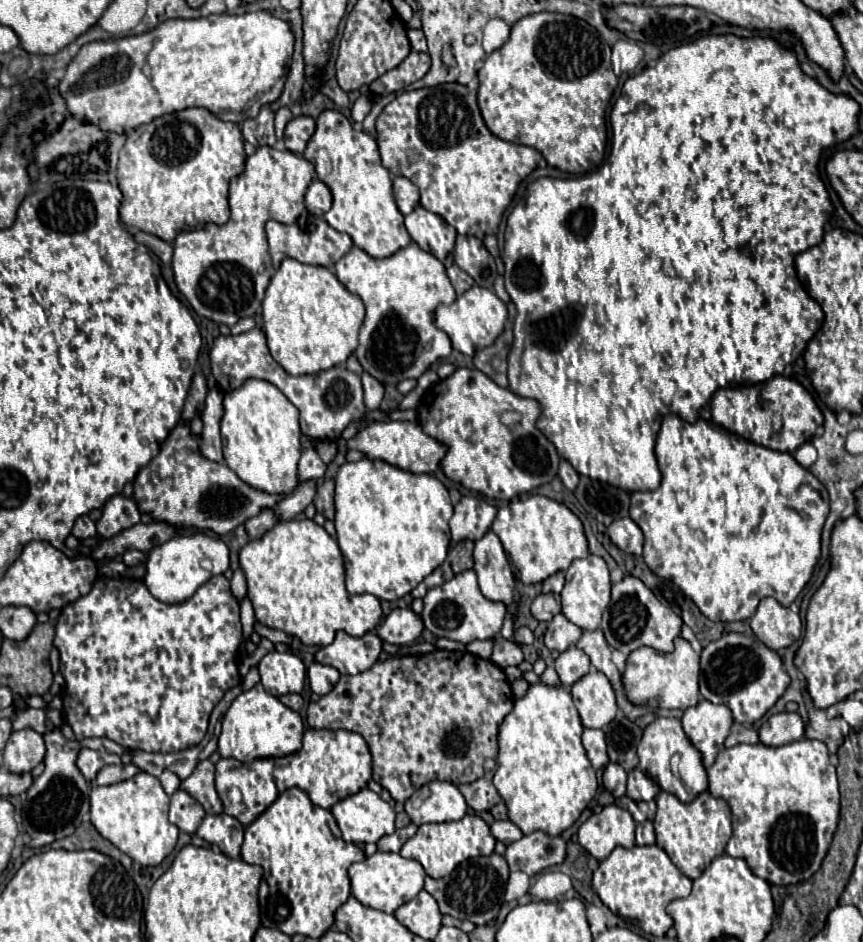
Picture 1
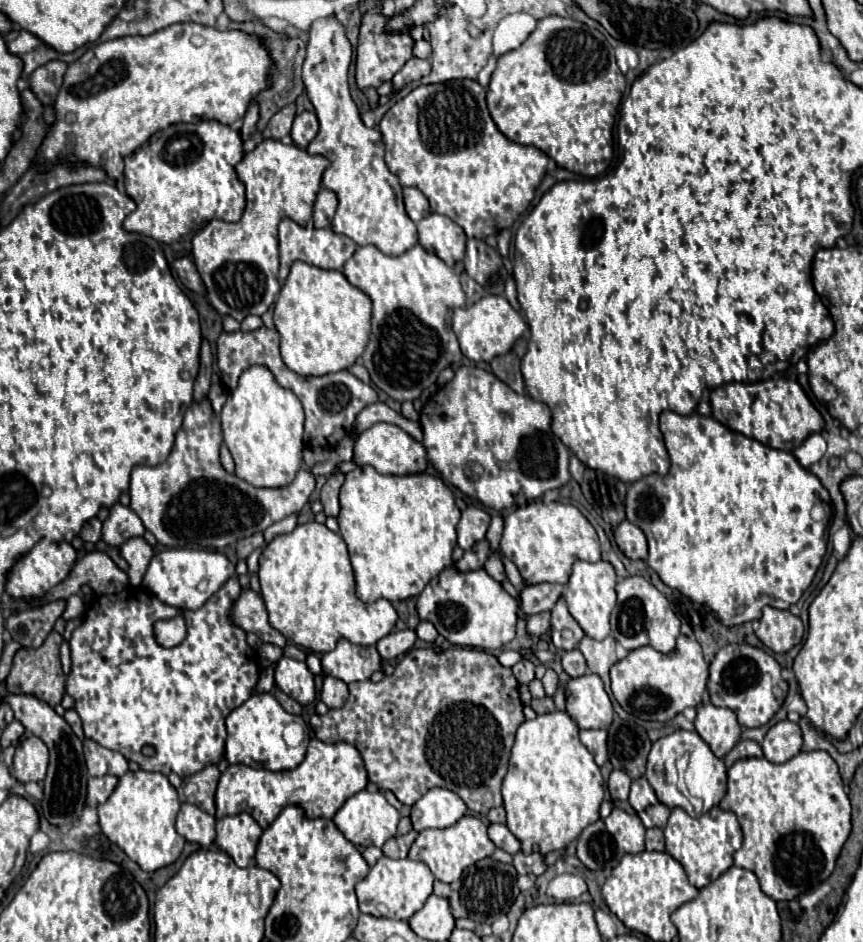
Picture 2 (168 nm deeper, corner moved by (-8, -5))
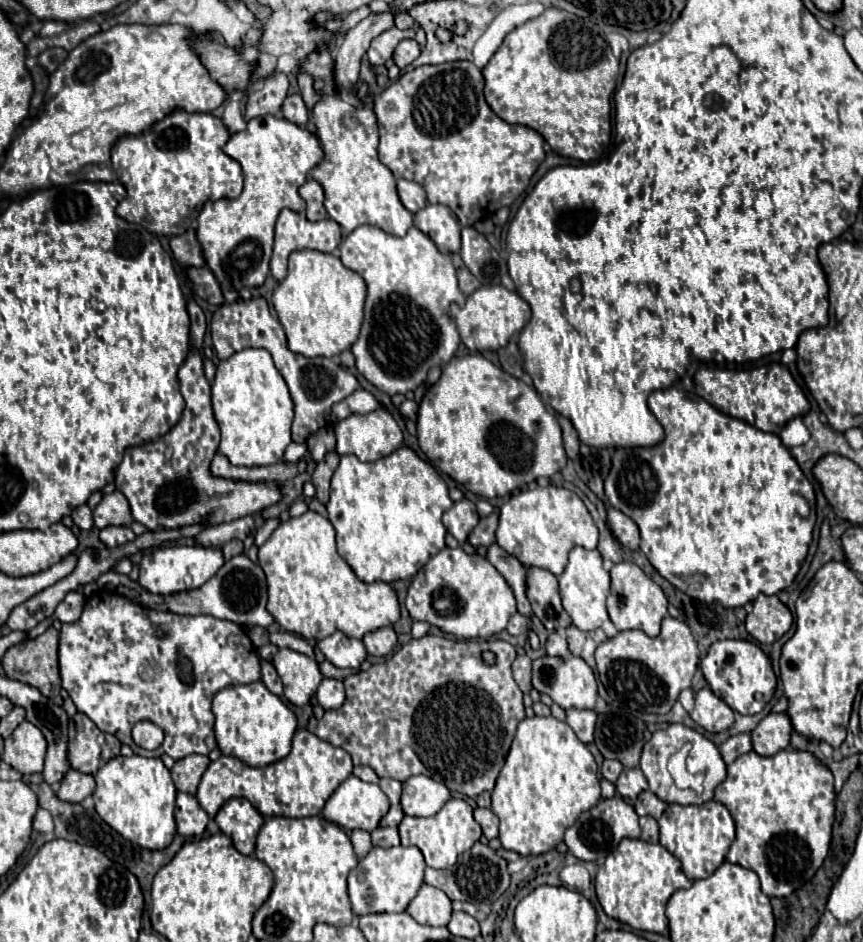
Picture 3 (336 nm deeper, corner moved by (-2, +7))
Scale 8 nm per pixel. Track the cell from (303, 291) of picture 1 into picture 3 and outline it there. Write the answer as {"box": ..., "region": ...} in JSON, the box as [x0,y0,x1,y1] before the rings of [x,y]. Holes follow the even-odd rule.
{"box":[273,250,365,358],"region":[[[301,250],[289,256],[289,274],[273,290],[273,306],[285,328],[287,348],[305,358],[331,358],[349,350],[359,338],[363,324],[365,280],[345,268],[333,254]]]}

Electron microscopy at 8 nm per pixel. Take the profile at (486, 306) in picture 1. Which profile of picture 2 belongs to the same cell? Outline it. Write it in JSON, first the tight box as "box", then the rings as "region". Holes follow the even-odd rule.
{"box":[453,296,527,362],"region":[[[485,296],[469,308],[455,308],[453,332],[461,344],[463,354],[473,362],[491,362],[495,356],[507,354],[515,340],[527,330],[525,318],[511,308],[505,296]]]}

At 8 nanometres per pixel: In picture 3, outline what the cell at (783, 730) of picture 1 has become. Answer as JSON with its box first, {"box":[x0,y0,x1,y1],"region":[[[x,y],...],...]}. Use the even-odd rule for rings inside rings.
{"box":[751,712,793,756],"region":[[[785,712],[767,714],[757,724],[757,728],[751,732],[753,750],[757,754],[761,754],[761,756],[777,754],[779,750],[789,746],[791,730],[793,730],[793,726],[791,726],[791,720],[789,720],[789,716]]]}

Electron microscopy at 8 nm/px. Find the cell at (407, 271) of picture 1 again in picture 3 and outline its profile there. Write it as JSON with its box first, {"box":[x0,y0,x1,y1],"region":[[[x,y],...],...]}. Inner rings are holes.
{"box":[339,226,465,396],"region":[[[359,226],[341,242],[339,250],[343,266],[361,274],[367,284],[363,328],[357,342],[351,346],[357,360],[357,370],[373,386],[389,396],[415,390],[419,384],[425,382],[431,366],[441,366],[451,360],[461,342],[455,322],[449,318],[449,304],[465,304],[465,296],[457,286],[451,256],[441,254],[433,240],[429,240],[429,236],[425,236],[415,226],[403,238],[391,236],[377,226]]]}

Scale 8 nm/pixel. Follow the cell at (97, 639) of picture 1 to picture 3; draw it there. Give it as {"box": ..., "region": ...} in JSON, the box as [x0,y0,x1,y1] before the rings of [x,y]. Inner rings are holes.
{"box":[59,592,261,760],"region":[[[113,592],[91,594],[81,618],[73,624],[61,626],[59,668],[63,688],[69,692],[77,710],[89,716],[99,730],[117,736],[121,744],[131,746],[139,756],[169,754],[173,760],[181,760],[189,754],[209,754],[217,748],[213,732],[215,716],[209,712],[215,694],[231,684],[247,684],[261,678],[257,650],[241,626],[205,614],[179,616],[161,610],[147,610],[145,606]],[[159,630],[167,632],[167,636],[159,638]],[[139,720],[151,720],[163,730],[165,740],[157,750],[149,752],[133,744],[131,728]]]}

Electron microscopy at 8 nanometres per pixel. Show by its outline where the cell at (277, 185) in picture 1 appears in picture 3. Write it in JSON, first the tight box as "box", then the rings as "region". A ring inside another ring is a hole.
{"box":[197,116,323,292],"region":[[[259,116],[259,118],[249,120],[243,132],[237,132],[229,138],[229,142],[225,144],[225,154],[235,158],[241,164],[245,186],[243,186],[241,196],[235,200],[217,200],[217,202],[207,202],[203,206],[197,218],[197,240],[201,244],[207,268],[213,272],[221,290],[239,292],[245,286],[247,288],[263,286],[265,278],[269,276],[275,220],[283,208],[293,208],[295,212],[305,210],[305,202],[299,196],[299,186],[307,180],[309,170],[321,162],[323,150],[313,132],[299,128],[297,124],[289,124],[281,116]]]}

